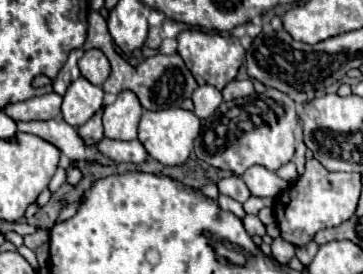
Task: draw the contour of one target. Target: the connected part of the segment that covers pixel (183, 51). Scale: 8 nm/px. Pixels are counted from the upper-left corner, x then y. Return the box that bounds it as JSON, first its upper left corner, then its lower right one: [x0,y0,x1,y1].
[177,30,245,90]

